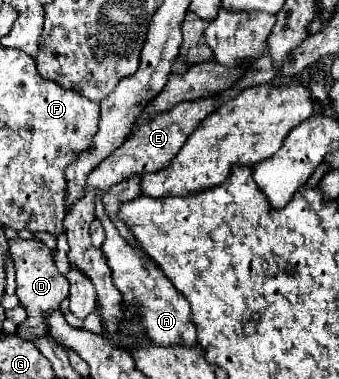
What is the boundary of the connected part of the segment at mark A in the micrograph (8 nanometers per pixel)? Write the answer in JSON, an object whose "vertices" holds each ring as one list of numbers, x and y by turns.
{"vertices":[[96,197,96,219,102,223,104,233,106,233,102,253,104,253,104,259,106,259,108,267,112,269,114,285,122,293,124,305,140,319,140,323,144,325,150,339,154,343,162,345,162,347,164,345,174,345,174,343,180,343,180,345,196,343,196,329,194,329,194,325,190,321,190,305,188,305,188,301,180,293,176,293,176,289,168,281,168,277,160,271,160,267,142,249,136,249,134,245,130,245,118,233,114,223,104,213,100,197]]}

